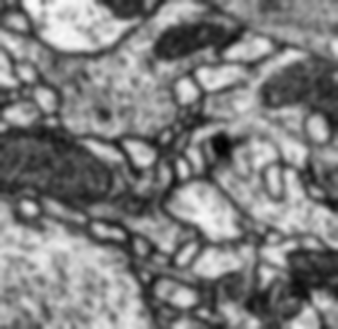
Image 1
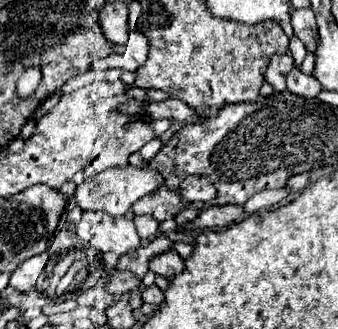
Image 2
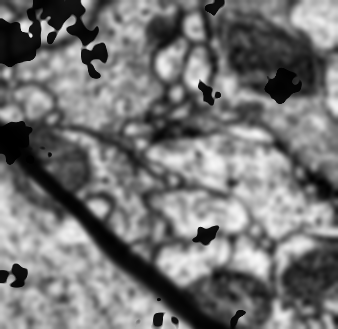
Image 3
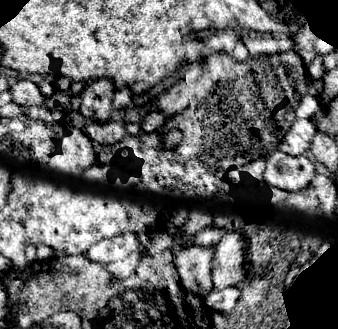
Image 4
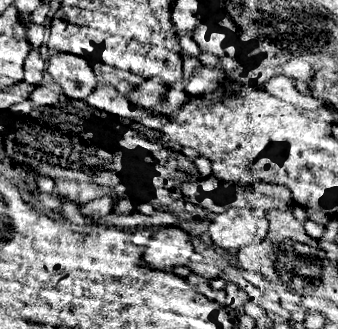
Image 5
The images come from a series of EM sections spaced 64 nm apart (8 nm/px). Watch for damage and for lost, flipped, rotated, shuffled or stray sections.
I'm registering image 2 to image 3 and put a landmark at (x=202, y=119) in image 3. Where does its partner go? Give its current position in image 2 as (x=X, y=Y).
(x=112, y=66)

